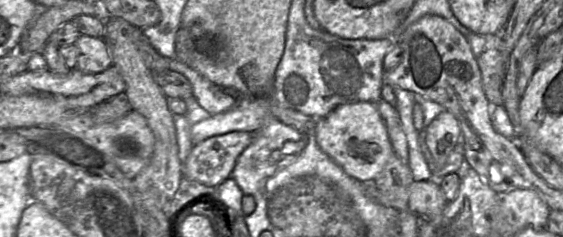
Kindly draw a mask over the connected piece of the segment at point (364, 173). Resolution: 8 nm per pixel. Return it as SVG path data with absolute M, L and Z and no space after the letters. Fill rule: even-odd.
M354 102L338 106L327 116L317 119L314 134L320 149L346 174L361 182L373 182L395 155L387 127L374 103Z

